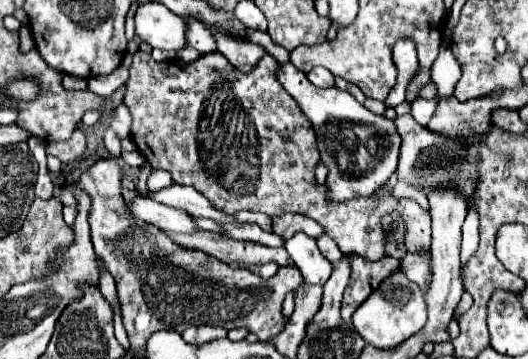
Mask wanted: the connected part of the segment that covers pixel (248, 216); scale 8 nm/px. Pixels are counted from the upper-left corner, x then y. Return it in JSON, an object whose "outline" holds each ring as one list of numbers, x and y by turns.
{"outline":[[243,211,243,213,235,213,235,217,243,223,257,224,267,232,272,231,272,221,268,215,261,212]]}

